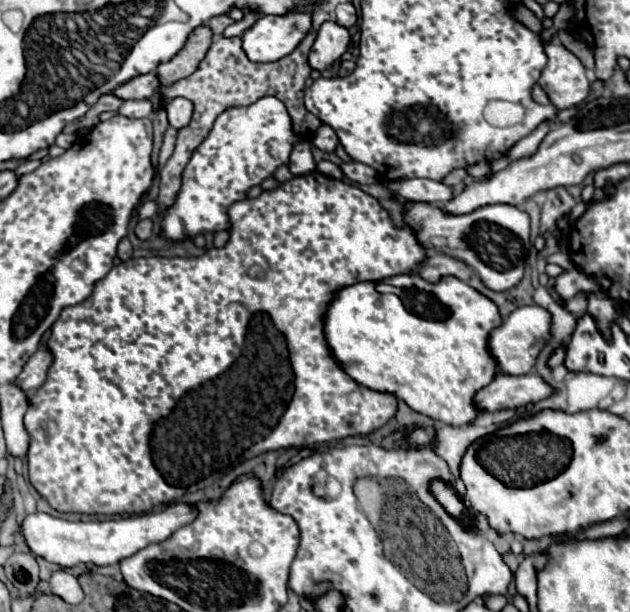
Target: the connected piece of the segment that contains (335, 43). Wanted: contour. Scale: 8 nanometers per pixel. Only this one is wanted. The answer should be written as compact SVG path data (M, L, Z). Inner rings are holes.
M325 22L309 52L309 66L313 70L325 70L347 51L349 32L335 22Z

